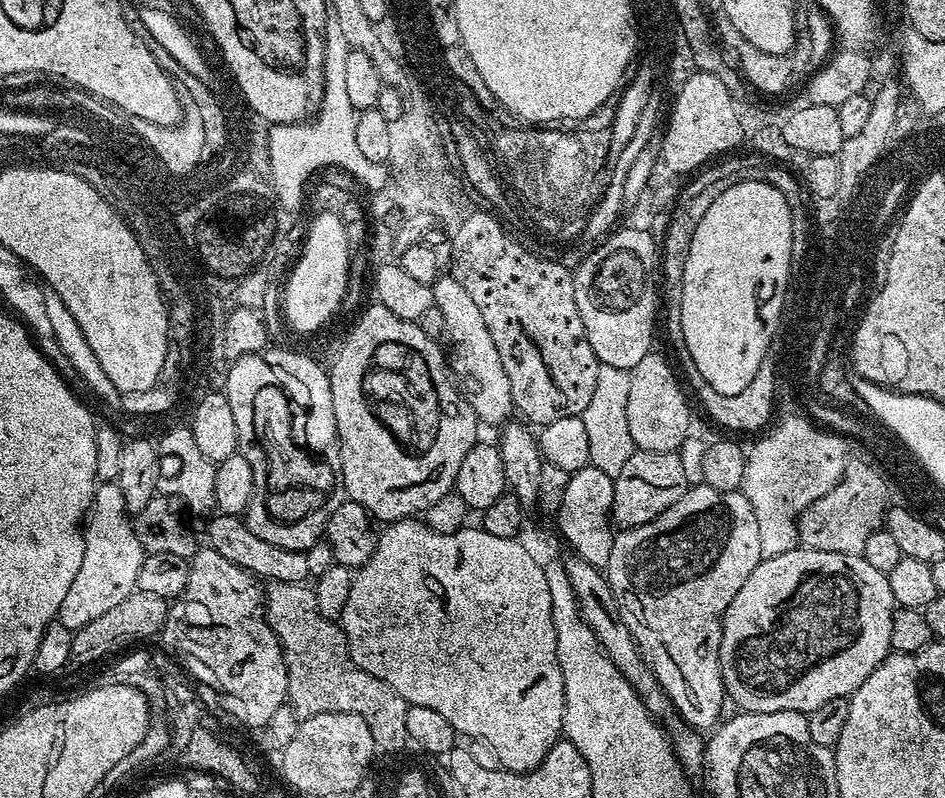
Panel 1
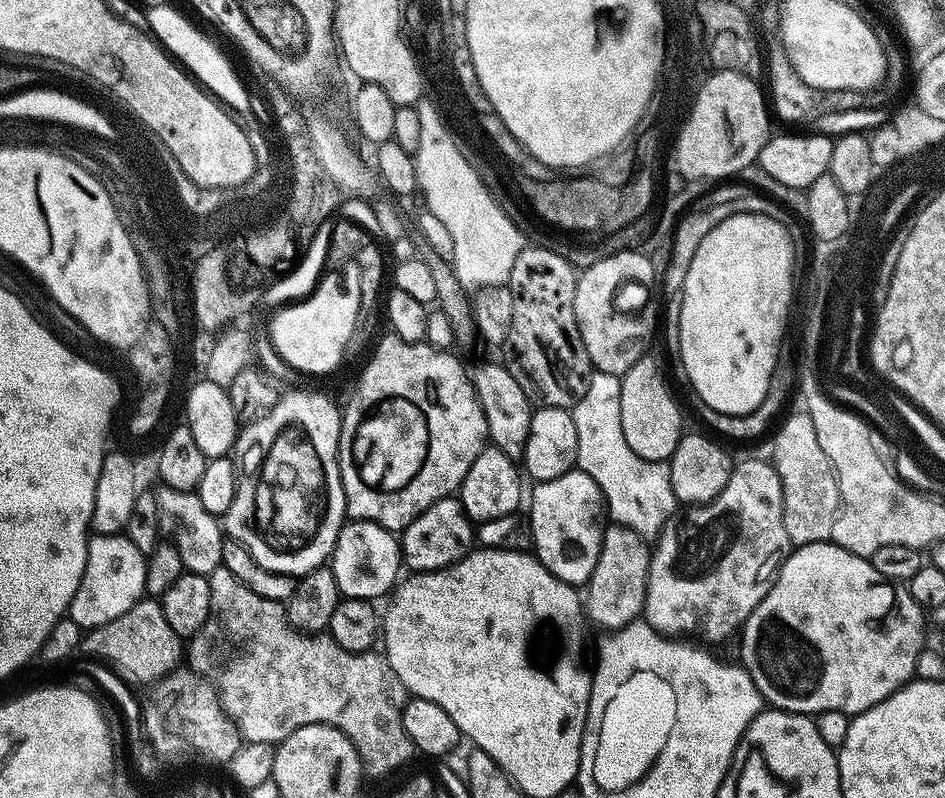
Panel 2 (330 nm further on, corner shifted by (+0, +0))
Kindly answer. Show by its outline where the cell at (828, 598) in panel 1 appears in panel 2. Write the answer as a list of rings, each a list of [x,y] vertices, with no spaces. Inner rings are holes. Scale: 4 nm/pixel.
[[[831,542],[801,544],[789,551],[766,598],[744,623],[738,636],[738,660],[773,709],[805,714],[838,710],[851,718],[870,710],[915,677],[918,654],[926,647],[923,615],[907,587],[882,578],[871,559],[850,554]]]

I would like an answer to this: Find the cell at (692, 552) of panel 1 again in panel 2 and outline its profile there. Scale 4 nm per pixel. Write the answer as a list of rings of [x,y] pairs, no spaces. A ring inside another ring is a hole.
[[[767,459],[764,460],[744,460],[733,467],[730,478],[722,490],[710,502],[705,504],[693,504],[683,510],[676,511],[664,524],[663,530],[658,533],[654,540],[654,547],[650,555],[652,561],[648,567],[648,589],[644,599],[643,619],[650,625],[653,632],[659,632],[662,636],[669,638],[692,638],[697,636],[700,640],[705,640],[708,644],[720,644],[723,640],[728,640],[737,635],[743,629],[744,623],[750,618],[752,611],[766,598],[766,594],[772,588],[772,583],[776,581],[776,573],[784,564],[784,559],[788,557],[790,549],[793,547],[790,538],[786,534],[786,522],[784,521],[784,503],[782,502],[782,482],[778,478],[776,469],[772,467]]]

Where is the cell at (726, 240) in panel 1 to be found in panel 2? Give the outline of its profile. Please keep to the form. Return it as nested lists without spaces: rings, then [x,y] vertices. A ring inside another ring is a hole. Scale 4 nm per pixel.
[[[743,212],[718,222],[702,243],[690,270],[686,270],[684,286],[678,301],[680,307],[680,364],[697,392],[699,403],[722,414],[745,416],[760,405],[760,397],[768,391],[764,384],[764,356],[772,356],[772,332],[780,332],[783,322],[782,302],[794,294],[794,245],[787,227],[769,216]]]

